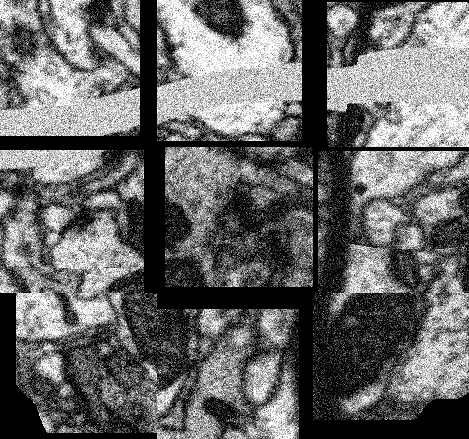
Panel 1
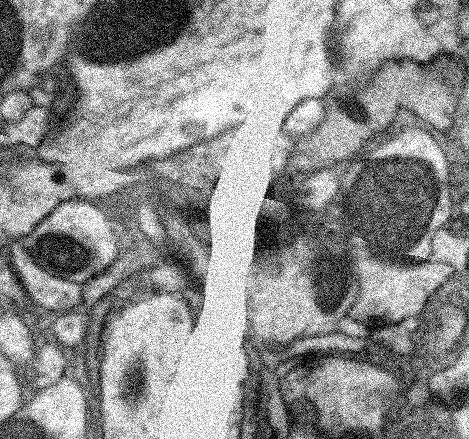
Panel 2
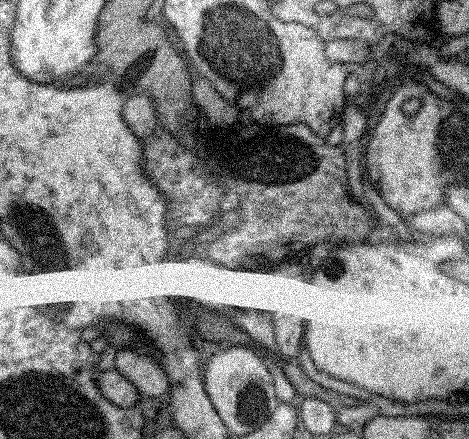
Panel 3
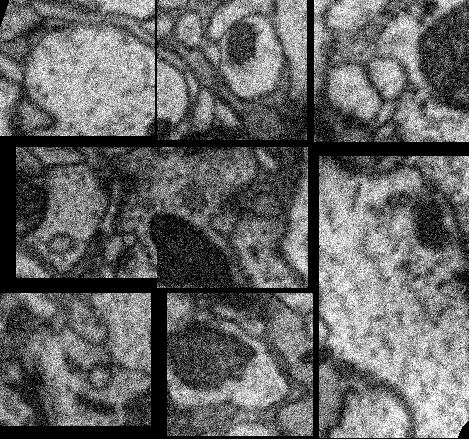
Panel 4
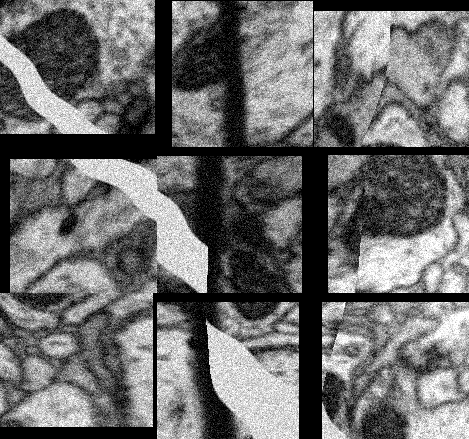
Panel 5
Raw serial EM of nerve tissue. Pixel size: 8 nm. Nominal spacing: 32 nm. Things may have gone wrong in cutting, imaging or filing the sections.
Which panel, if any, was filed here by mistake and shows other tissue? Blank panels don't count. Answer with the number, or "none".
none

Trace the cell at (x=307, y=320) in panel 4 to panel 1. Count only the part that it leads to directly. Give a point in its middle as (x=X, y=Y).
(x=260, y=371)

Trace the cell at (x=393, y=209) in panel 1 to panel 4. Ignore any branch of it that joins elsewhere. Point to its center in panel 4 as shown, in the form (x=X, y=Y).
(x=346, y=92)

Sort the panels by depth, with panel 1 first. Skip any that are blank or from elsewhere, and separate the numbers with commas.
1, 2, 5, 3, 4

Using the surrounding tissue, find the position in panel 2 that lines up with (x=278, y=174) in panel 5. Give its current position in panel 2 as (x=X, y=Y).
(x=312, y=147)

